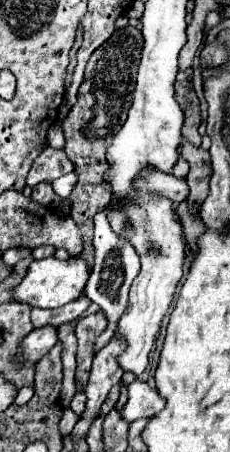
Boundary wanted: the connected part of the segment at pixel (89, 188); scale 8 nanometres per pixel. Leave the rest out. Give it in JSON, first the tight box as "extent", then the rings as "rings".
{"extent":[62,26,142,272],"rings":[[[134,26],[120,28],[112,34],[108,42],[104,42],[90,58],[86,66],[86,76],[78,92],[78,102],[70,110],[68,118],[62,122],[66,140],[64,151],[74,164],[78,174],[78,182],[70,194],[70,216],[82,230],[84,238],[84,258],[91,272],[94,262],[94,248],[92,245],[92,230],[94,230],[94,214],[100,212],[110,202],[110,192],[102,182],[102,174],[108,168],[106,162],[106,148],[110,146],[116,130],[124,124],[128,108],[132,104],[132,88],[136,86],[136,70],[140,64],[140,50],[142,50],[142,32]]]}

